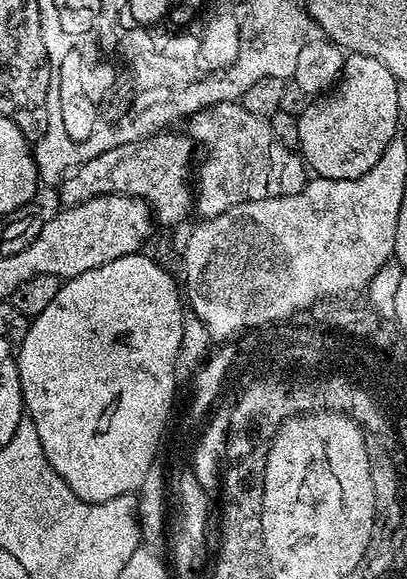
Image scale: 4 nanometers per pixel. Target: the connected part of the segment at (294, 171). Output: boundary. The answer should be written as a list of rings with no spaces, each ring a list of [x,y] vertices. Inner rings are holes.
[[[213,102],[207,109],[197,110],[191,119],[193,137],[208,150],[196,183],[194,179],[194,211],[200,219],[213,219],[228,207],[251,199],[298,193],[308,182],[310,175],[299,154],[278,142],[268,119],[250,113],[239,102]]]

